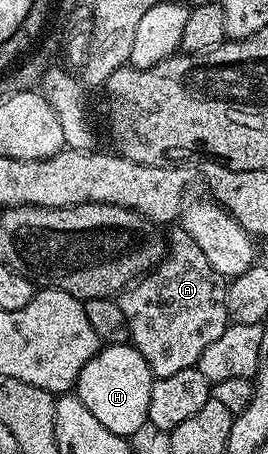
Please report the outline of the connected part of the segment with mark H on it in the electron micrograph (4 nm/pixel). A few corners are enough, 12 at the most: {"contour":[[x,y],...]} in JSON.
{"contour":[[130,343],[108,344],[74,391],[113,434],[147,424],[151,368]]}

